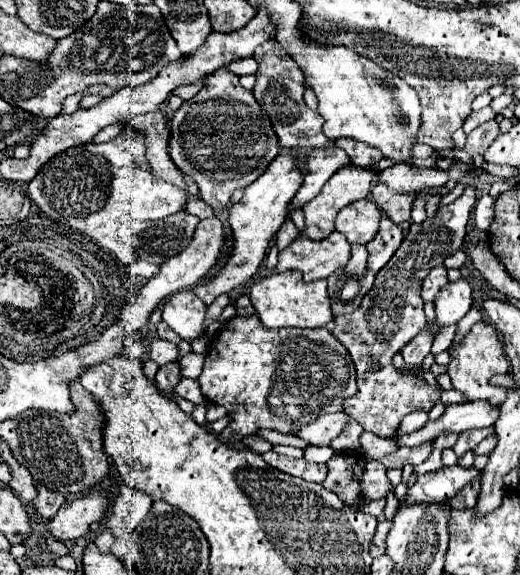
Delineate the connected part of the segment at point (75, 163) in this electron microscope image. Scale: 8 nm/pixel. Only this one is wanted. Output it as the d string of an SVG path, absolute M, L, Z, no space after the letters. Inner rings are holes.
M122 129L122 133L108 143L86 143L58 153L38 175L28 183L28 197L54 221L66 223L68 227L96 239L110 251L110 235L126 221L154 221L164 219L186 209L188 195L184 189L154 177L146 161L146 139L136 129Z

